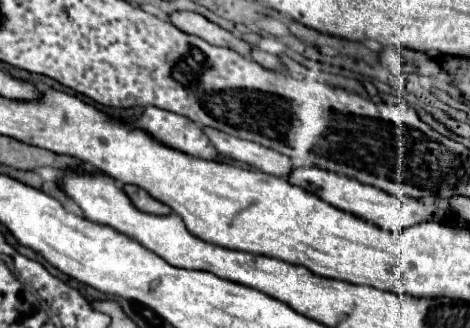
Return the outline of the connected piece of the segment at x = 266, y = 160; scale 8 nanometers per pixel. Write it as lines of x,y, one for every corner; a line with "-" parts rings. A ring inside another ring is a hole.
204,128
204,134
214,144
214,148
226,158
248,164
272,176
288,176
288,172
292,170
292,162
288,160
288,156
278,154
276,150
264,148
250,140
228,136
226,132
220,132
216,128

